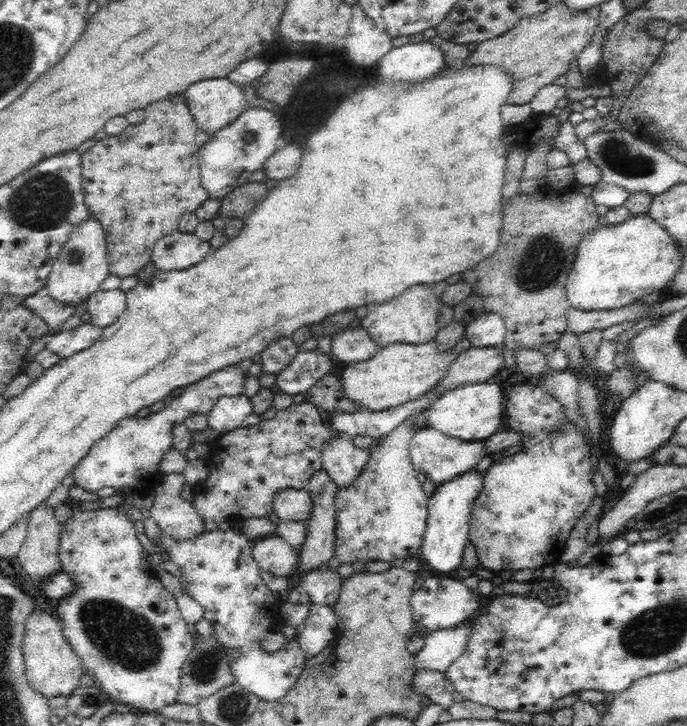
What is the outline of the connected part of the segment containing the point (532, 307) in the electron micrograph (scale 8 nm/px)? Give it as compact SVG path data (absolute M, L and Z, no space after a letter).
M575 184L569 187L553 189L550 186L540 188L533 193L516 193L502 202L504 222L500 228L500 244L492 256L468 268L461 274L462 281L470 284L472 293L480 295L484 301L486 313L496 312L502 316L507 328L506 340L503 346L510 350L539 350L542 344L557 342L560 335L567 330L566 282L576 260L576 248L586 232L599 226L596 203Z

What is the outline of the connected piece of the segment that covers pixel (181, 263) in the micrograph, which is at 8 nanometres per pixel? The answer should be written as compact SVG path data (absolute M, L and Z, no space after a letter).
M176 230L156 241L151 261L162 272L186 270L202 262L210 251L209 241L200 240L194 233Z

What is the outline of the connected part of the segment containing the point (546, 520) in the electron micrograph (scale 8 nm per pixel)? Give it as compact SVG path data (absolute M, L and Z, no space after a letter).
M528 382L512 385L506 394L506 424L516 432L522 432L526 440L522 442L524 450L493 464L484 474L484 487L473 504L469 540L476 548L481 566L492 572L501 570L530 570L556 564L561 560L564 546L576 522L592 505L597 496L593 484L590 447L574 424L565 418L559 400L550 396L539 386Z

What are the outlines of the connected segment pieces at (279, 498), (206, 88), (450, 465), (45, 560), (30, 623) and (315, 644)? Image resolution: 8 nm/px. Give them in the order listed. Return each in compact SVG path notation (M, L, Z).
M281 489L273 499L273 512L281 521L308 521L312 510L313 500L306 489Z
M228 78L192 83L183 95L199 130L210 135L234 122L247 105L242 86Z
M426 425L413 434L409 442L409 453L417 472L424 472L426 477L435 482L437 486L450 482L470 469L474 469L484 456L490 456L490 454L486 454L484 441L465 441L452 438Z
M45 503L39 505L30 512L28 520L27 538L22 549L17 555L18 562L22 566L23 572L30 576L35 584L43 578L60 573L60 559L58 559L58 548L60 548L60 535L63 526L56 519L55 512L48 508Z
M38 610L28 616L23 638L23 655L30 687L47 699L53 696L67 698L80 685L80 676L85 673L81 658L76 656L62 634L62 624L48 612Z
M311 604L309 616L304 622L304 628L297 635L300 648L308 659L322 652L324 648L334 642L334 633L337 629L337 617L330 606Z

